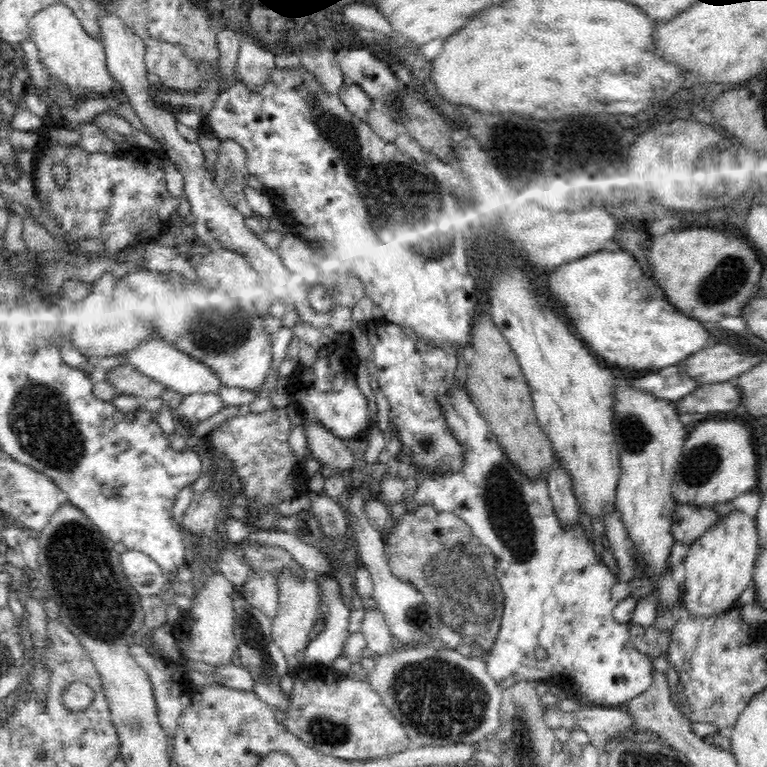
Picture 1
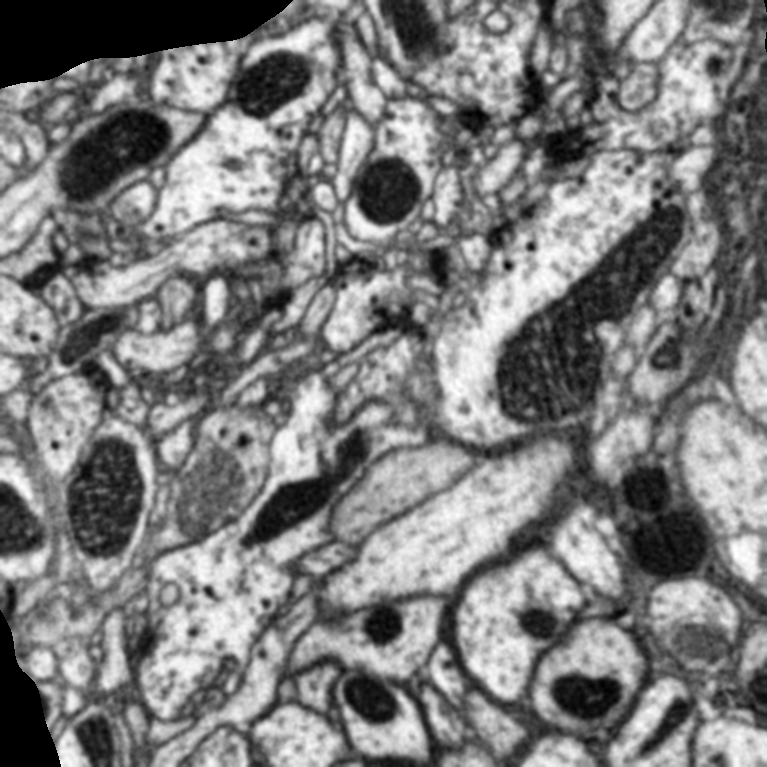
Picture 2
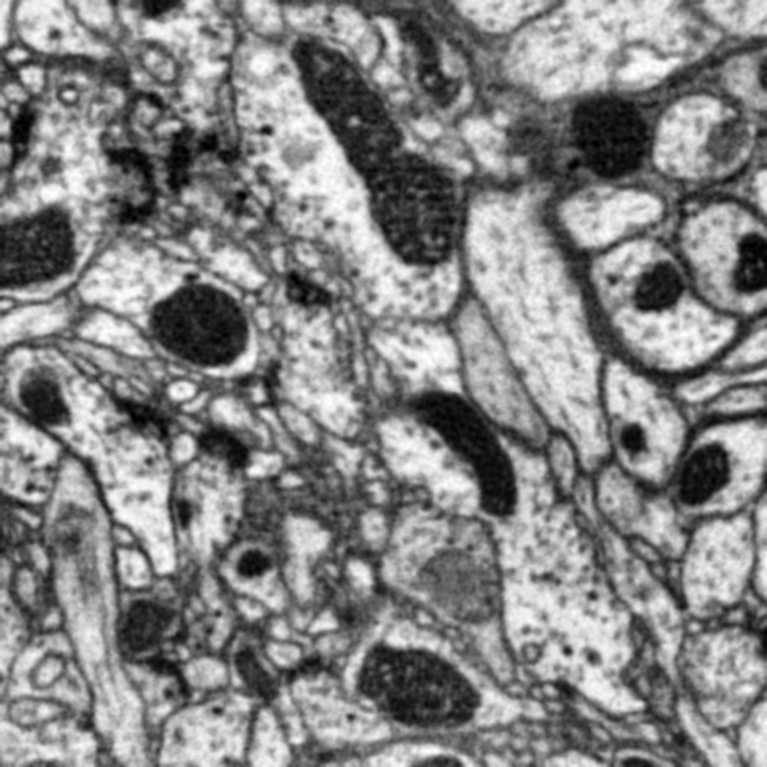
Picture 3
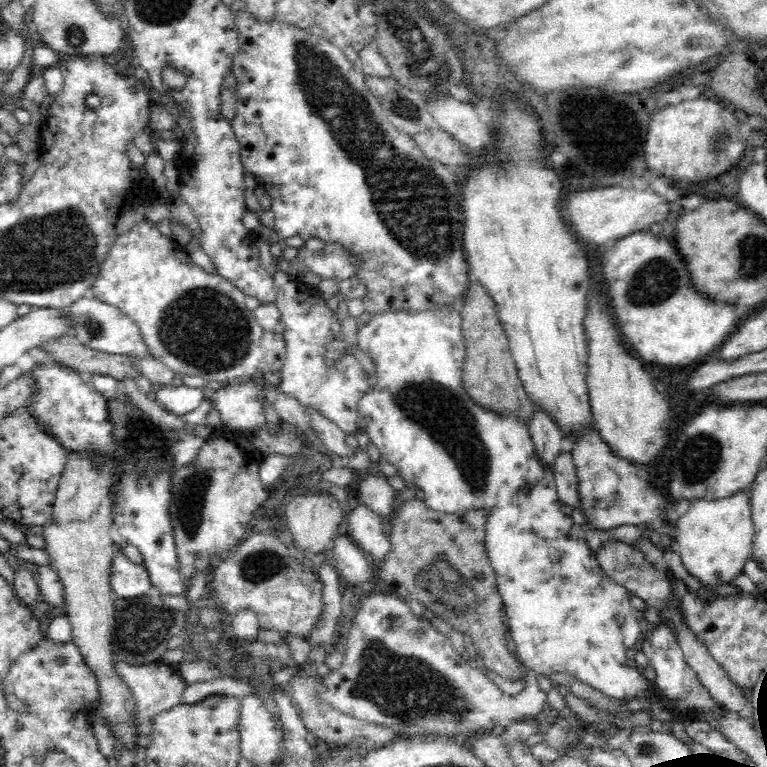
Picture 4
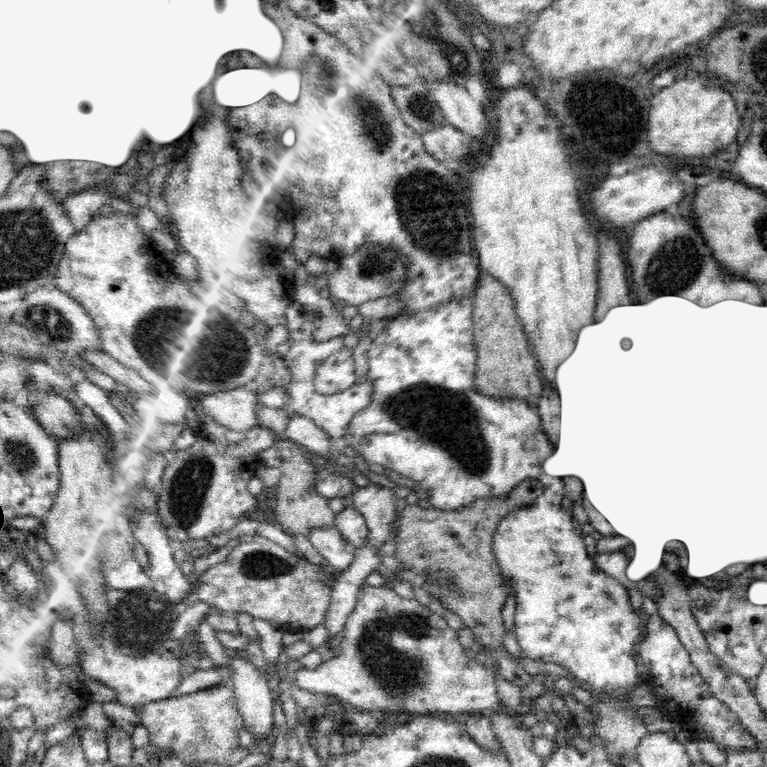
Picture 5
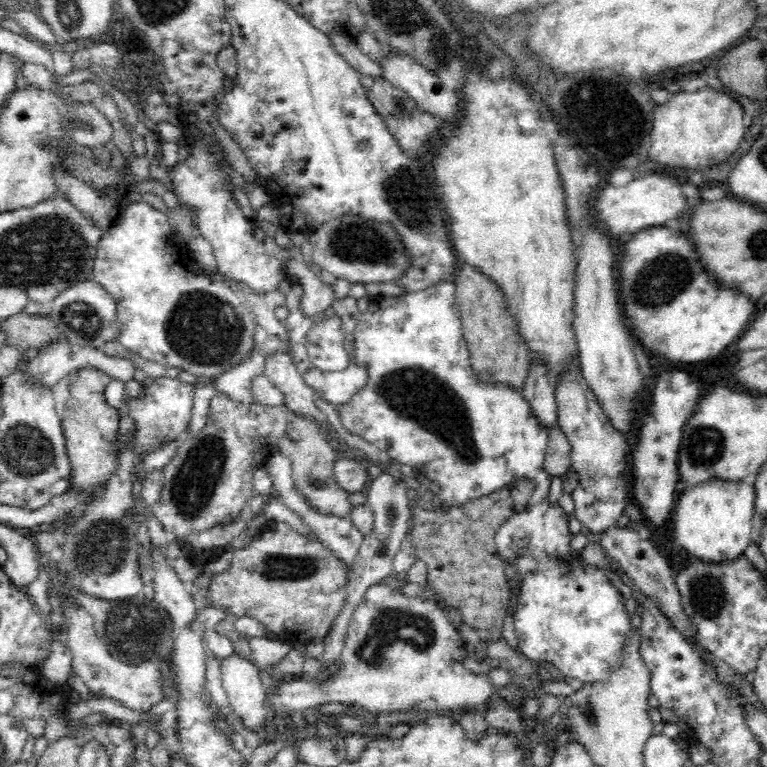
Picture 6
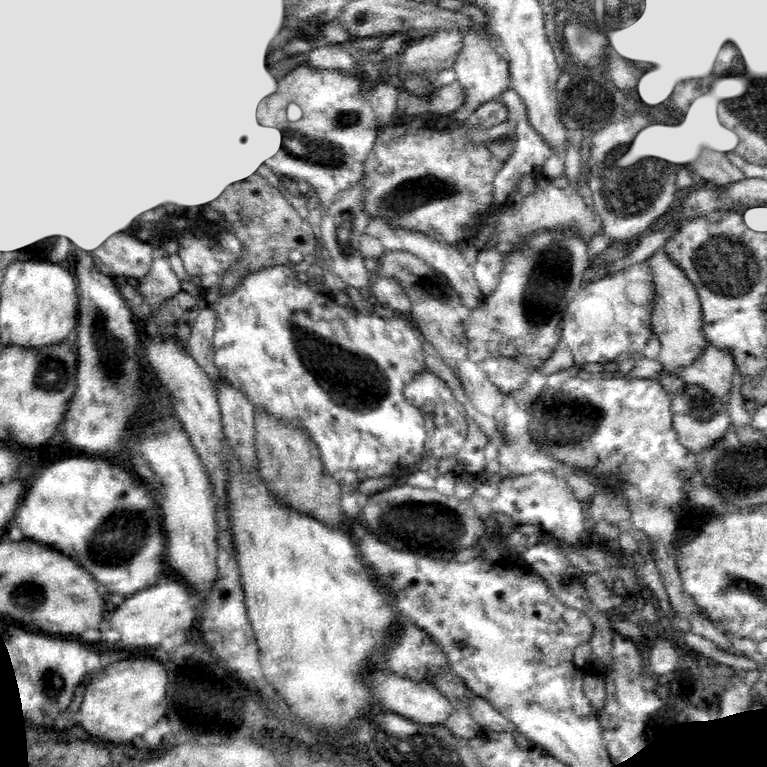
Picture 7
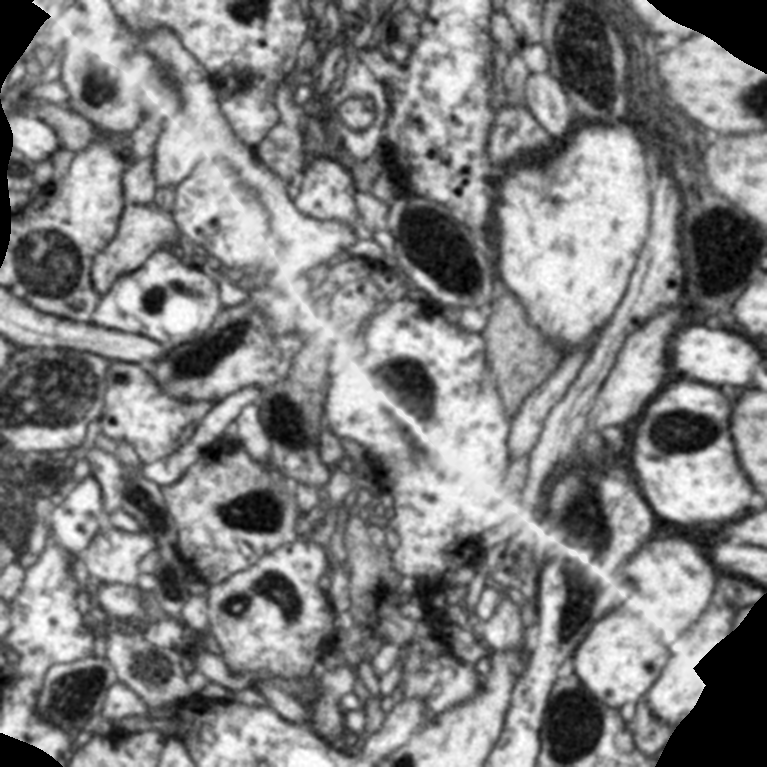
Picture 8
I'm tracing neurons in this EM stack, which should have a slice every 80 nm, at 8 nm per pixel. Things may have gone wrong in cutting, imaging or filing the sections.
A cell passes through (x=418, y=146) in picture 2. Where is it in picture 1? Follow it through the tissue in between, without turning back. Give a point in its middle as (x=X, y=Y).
(x=215, y=321)

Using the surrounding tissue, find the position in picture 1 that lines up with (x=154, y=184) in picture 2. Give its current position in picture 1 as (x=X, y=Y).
(x=125, y=553)

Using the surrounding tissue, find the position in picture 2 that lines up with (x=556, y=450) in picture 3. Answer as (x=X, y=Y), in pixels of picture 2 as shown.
(x=355, y=546)

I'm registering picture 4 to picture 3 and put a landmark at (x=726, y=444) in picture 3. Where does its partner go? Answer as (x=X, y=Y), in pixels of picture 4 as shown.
(x=715, y=437)

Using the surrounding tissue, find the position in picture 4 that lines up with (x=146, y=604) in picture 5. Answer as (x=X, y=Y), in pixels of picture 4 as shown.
(x=144, y=611)

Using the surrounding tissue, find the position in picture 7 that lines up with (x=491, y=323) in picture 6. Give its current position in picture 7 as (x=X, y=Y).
(x=294, y=458)

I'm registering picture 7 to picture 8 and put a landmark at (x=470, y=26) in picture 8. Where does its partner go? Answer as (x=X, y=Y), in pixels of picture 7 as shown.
(x=538, y=712)

